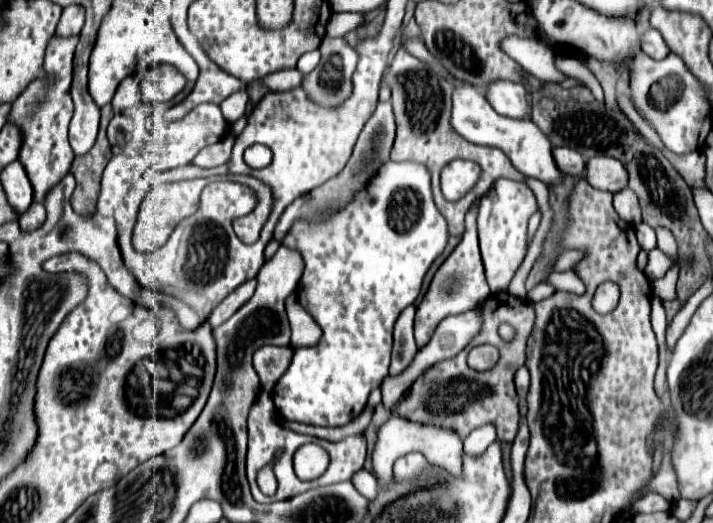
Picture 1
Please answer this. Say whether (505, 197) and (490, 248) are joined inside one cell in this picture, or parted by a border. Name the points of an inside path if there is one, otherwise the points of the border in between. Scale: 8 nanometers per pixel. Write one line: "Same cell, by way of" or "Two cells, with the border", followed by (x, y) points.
Same cell, by way of (500, 224)

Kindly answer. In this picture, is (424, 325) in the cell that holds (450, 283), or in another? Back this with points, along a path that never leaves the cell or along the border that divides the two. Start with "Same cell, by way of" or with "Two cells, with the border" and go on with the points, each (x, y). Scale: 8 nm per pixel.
Same cell, by way of (430, 322)

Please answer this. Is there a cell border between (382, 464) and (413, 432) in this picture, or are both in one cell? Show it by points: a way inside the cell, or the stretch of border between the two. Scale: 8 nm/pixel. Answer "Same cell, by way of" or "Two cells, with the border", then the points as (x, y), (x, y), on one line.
Same cell, by way of (394, 444)

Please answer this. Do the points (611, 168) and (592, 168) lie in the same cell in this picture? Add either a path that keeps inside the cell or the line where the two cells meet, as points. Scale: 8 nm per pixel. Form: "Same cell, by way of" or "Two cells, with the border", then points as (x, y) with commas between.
Same cell, by way of (600, 174)

